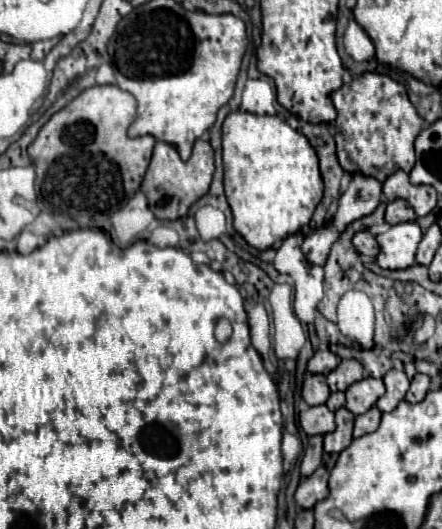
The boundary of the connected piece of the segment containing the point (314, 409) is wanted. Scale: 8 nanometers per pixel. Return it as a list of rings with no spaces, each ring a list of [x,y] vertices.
[[[321,404],[321,406],[311,406],[299,414],[299,426],[307,436],[313,434],[327,434],[335,430],[335,420],[333,412]]]

